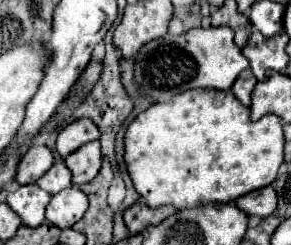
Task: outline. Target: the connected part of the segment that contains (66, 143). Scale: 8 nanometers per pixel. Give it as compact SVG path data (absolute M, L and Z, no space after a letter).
M89 118L73 120L71 124L61 128L61 132L57 136L57 152L65 158L67 154L71 154L73 150L81 148L83 144L87 144L91 140L99 140L97 126L93 126L93 122Z

